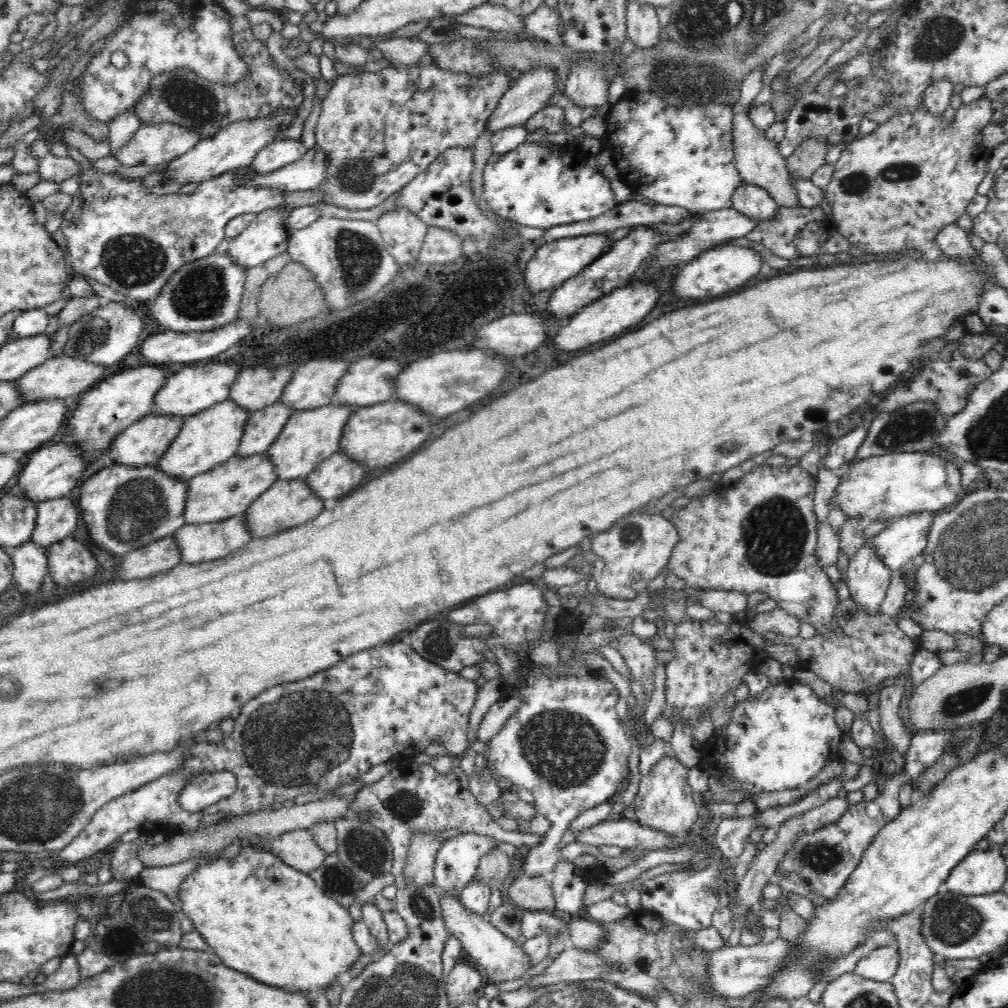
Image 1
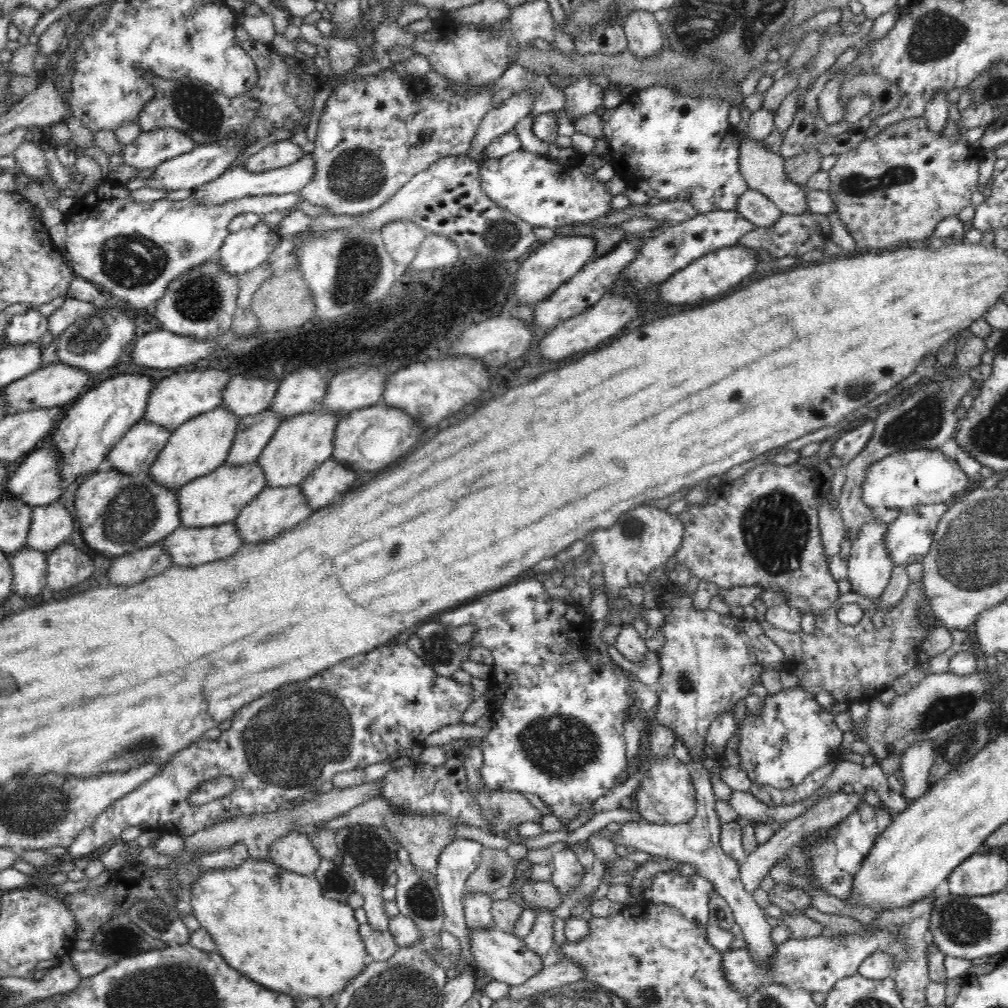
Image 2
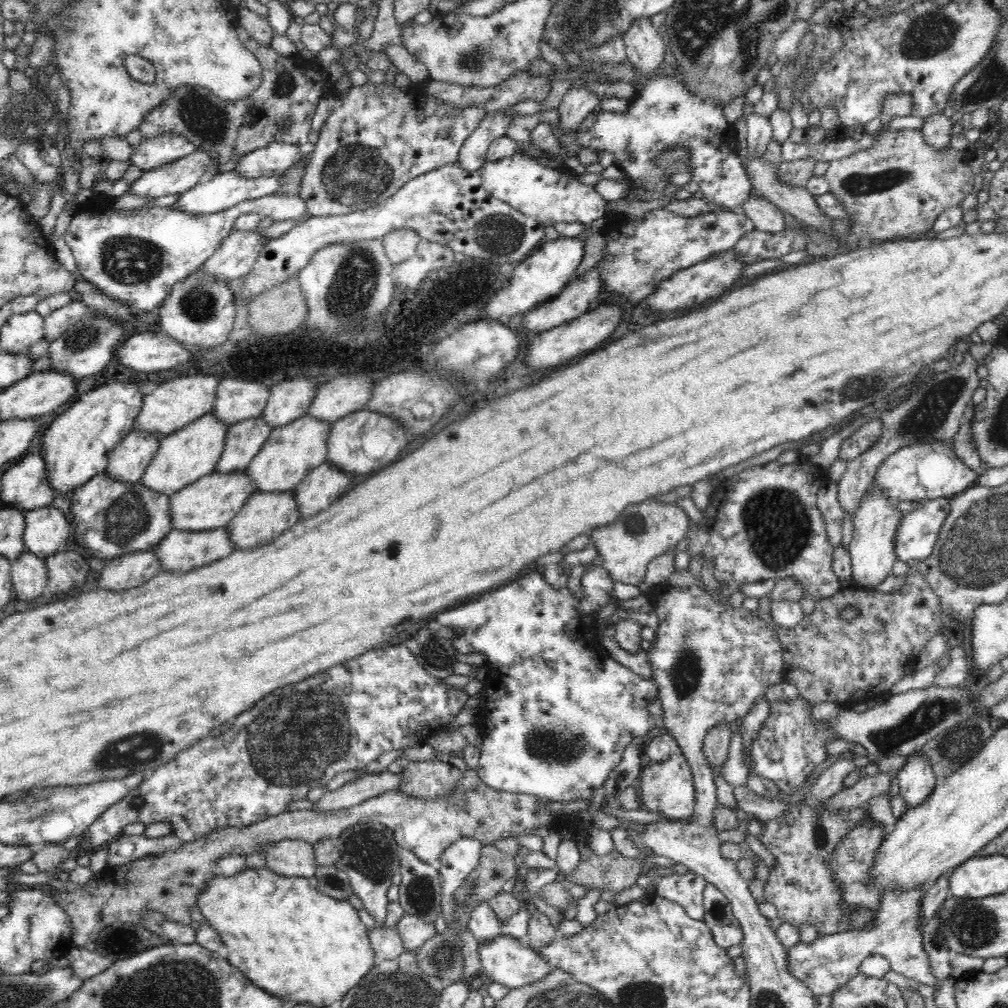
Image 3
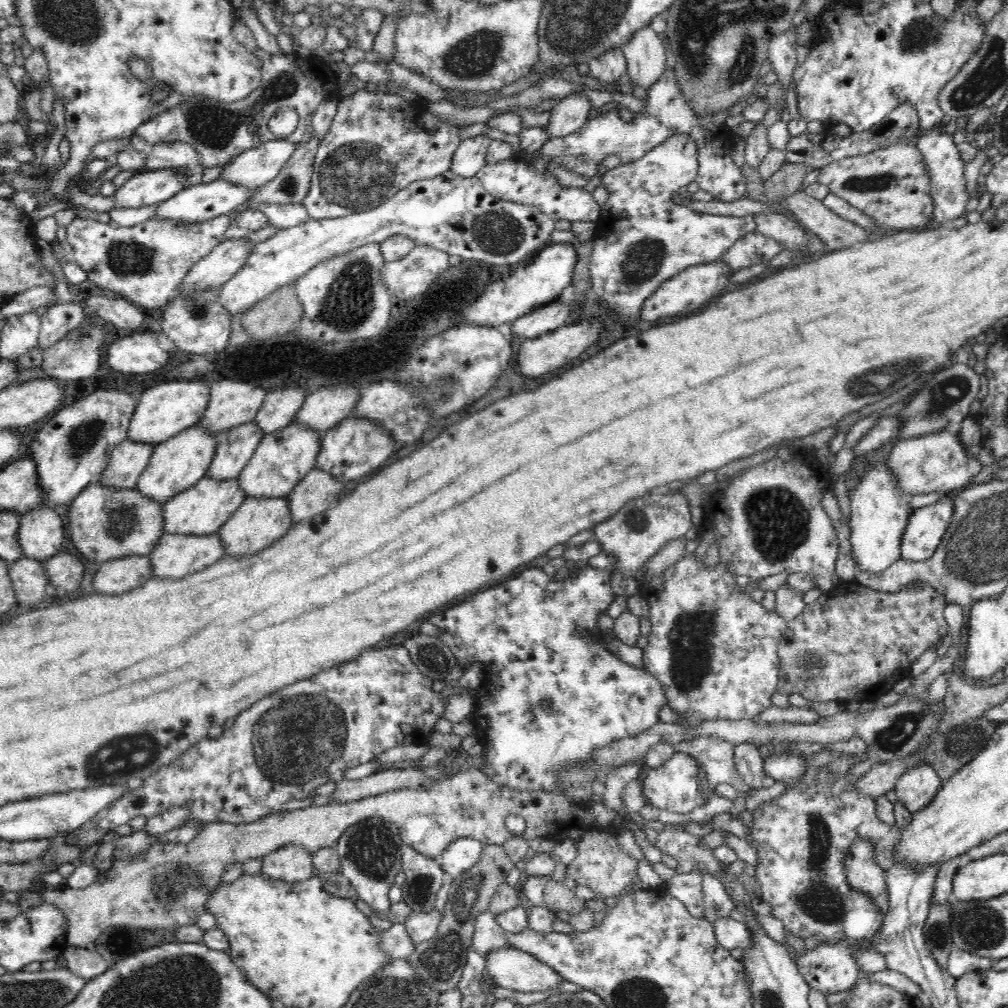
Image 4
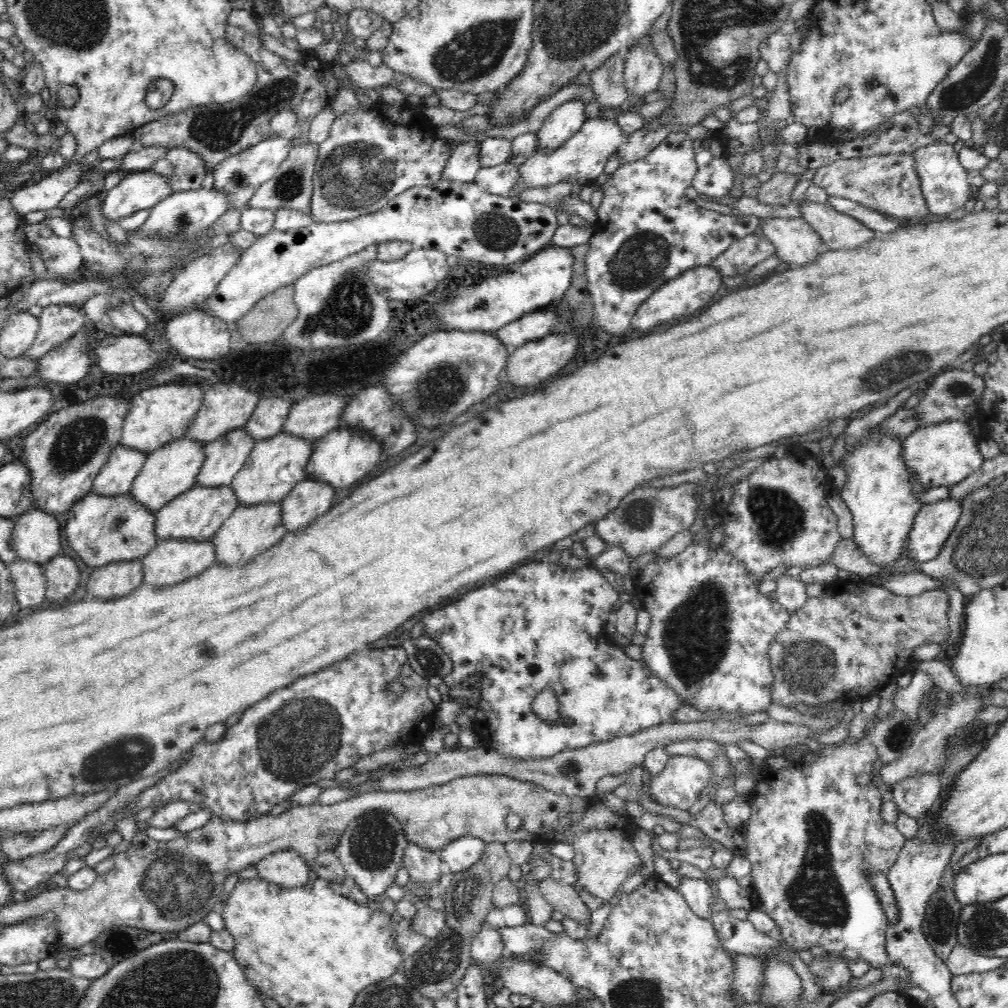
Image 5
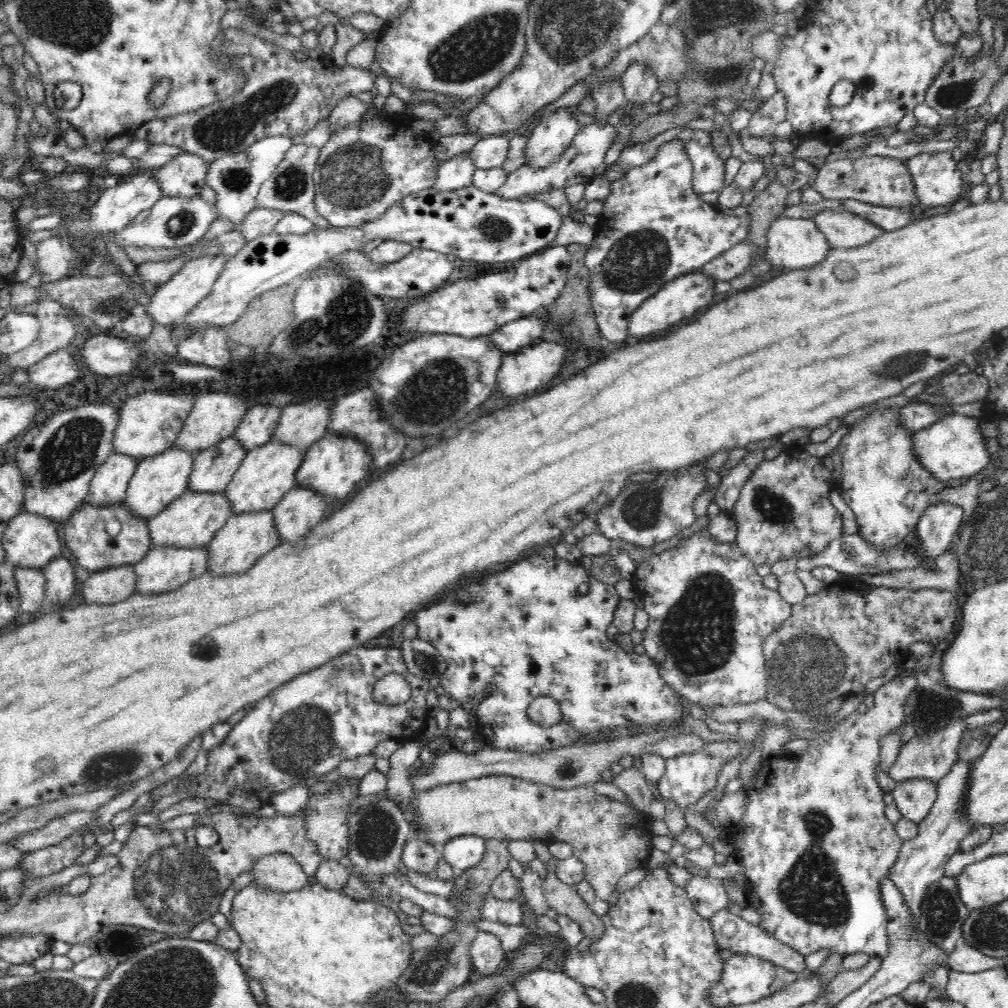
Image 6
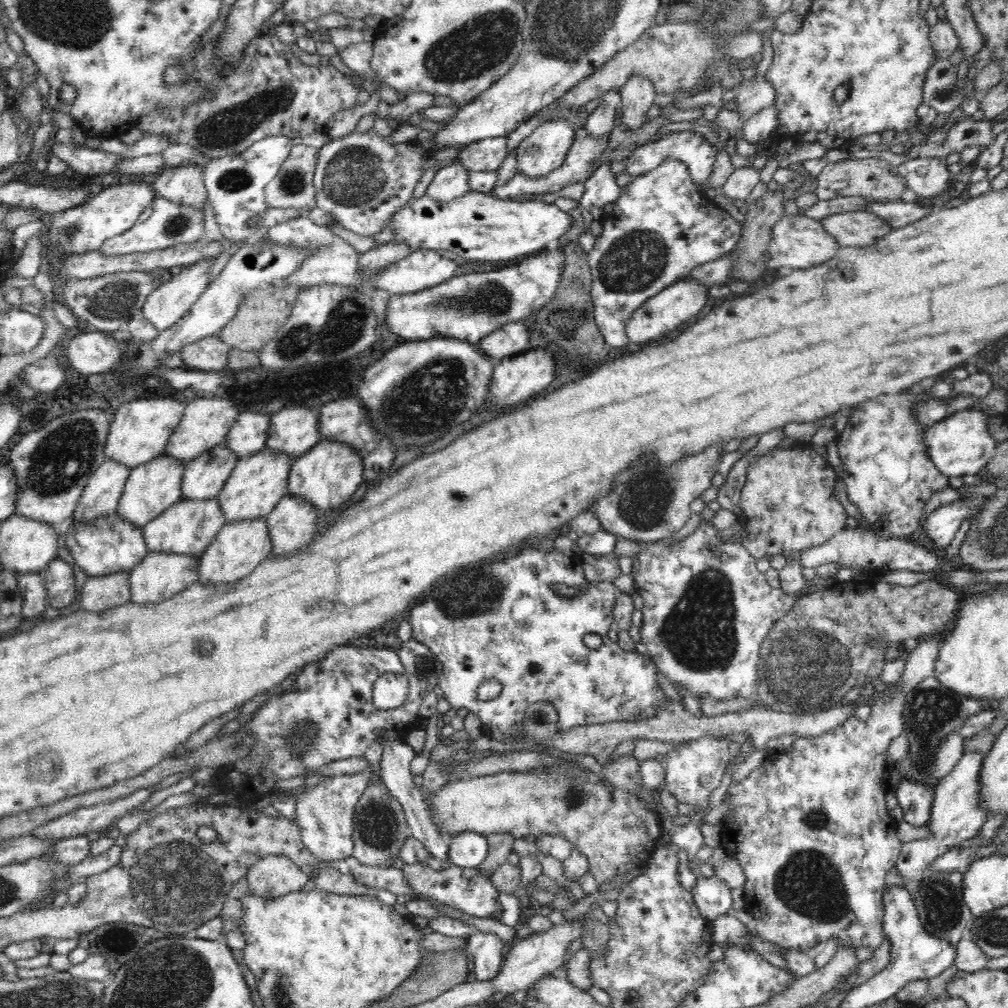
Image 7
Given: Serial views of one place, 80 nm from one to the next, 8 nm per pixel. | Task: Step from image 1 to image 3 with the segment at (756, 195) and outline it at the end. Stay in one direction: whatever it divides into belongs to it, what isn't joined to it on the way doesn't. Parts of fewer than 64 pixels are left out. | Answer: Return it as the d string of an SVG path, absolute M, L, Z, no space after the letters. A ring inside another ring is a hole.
M750 195L739 207L752 222L755 230L768 232L770 236L786 230L784 213L764 197Z

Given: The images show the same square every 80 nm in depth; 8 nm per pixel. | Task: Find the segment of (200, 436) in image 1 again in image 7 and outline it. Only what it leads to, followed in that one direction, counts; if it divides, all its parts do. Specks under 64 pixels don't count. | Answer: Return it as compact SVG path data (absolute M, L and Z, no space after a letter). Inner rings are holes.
M164 454L136 468L131 468L116 510L120 513L120 517L142 529L161 512L170 508L182 497L182 489L180 488L182 488L182 480L184 480L184 468L182 461Z

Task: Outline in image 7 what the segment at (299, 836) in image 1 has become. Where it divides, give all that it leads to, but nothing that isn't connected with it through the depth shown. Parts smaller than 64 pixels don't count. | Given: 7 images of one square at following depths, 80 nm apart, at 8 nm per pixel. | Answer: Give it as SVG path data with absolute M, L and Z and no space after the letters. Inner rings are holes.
M268 855L247 872L248 891L262 897L279 897L300 891L309 876L288 856Z

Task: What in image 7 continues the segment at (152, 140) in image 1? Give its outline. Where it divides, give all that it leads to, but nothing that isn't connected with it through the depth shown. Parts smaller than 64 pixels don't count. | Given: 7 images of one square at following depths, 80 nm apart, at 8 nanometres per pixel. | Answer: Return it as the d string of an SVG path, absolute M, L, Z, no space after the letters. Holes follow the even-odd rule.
M196 164L166 166L158 172L152 187L158 197L204 211L203 206L209 196L202 170L203 168Z

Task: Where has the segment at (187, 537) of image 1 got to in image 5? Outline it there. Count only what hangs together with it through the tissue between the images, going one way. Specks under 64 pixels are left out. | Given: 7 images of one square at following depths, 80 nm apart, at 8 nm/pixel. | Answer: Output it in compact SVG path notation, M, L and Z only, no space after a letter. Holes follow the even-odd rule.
M157 539L156 546L142 559L144 584L153 586L174 586L188 578L199 576L215 563L214 541L194 541L182 539Z

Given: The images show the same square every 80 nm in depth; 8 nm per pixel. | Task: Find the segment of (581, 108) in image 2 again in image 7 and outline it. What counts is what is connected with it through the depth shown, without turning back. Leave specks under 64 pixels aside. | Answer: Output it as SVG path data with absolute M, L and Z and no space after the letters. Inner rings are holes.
M564 118L540 124L517 148L518 172L543 177L564 164L575 139L575 126Z

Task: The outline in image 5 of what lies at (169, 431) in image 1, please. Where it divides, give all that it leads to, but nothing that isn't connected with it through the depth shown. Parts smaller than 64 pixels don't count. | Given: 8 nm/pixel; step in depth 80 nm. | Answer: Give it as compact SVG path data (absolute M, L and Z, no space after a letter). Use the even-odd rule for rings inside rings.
M124 445L113 448L108 462L94 480L94 493L102 496L130 493L134 479L138 476L147 455Z

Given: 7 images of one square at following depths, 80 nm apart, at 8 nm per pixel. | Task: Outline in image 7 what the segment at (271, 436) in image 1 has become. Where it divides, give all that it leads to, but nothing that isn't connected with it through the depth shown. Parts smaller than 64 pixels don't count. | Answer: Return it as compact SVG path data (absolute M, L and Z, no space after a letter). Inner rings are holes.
M228 441L200 453L200 456L191 460L184 468L184 480L182 480L182 488L180 488L182 497L190 501L218 497L239 459L234 451L230 451Z

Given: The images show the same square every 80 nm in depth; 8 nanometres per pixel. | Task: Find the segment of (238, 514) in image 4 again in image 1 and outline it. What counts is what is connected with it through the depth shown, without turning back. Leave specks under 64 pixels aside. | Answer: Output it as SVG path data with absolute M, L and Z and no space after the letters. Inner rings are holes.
M305 478L294 480L278 479L266 492L247 508L244 515L250 527L252 538L270 536L295 526L306 524L324 510L322 499L310 489Z

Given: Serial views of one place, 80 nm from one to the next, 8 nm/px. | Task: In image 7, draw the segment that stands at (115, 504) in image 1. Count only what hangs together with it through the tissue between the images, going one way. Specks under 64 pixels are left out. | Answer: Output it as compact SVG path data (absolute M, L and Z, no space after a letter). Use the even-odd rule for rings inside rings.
M118 511L111 512L105 517L98 517L91 523L80 521L72 523L66 531L65 543L71 552L76 565L90 576L108 576L116 572L130 573L149 553L142 529L128 520L122 519Z

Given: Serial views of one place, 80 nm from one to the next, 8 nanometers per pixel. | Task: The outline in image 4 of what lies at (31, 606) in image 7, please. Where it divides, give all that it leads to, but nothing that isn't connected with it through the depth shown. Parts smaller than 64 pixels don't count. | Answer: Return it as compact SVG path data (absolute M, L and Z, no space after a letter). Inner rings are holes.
M23 556L10 564L9 574L20 604L32 606L38 604L44 598L44 594L51 596L45 568L40 561Z

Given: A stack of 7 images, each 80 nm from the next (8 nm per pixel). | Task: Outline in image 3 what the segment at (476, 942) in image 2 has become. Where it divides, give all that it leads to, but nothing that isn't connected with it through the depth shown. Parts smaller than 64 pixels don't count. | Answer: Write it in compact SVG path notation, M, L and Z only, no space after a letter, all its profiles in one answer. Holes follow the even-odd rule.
M506 934L494 937L494 940L479 943L478 954L481 958L482 972L490 976L494 982L504 984L509 989L538 982L553 970L553 967L546 962L542 955L536 953L530 946L523 944L521 940Z

